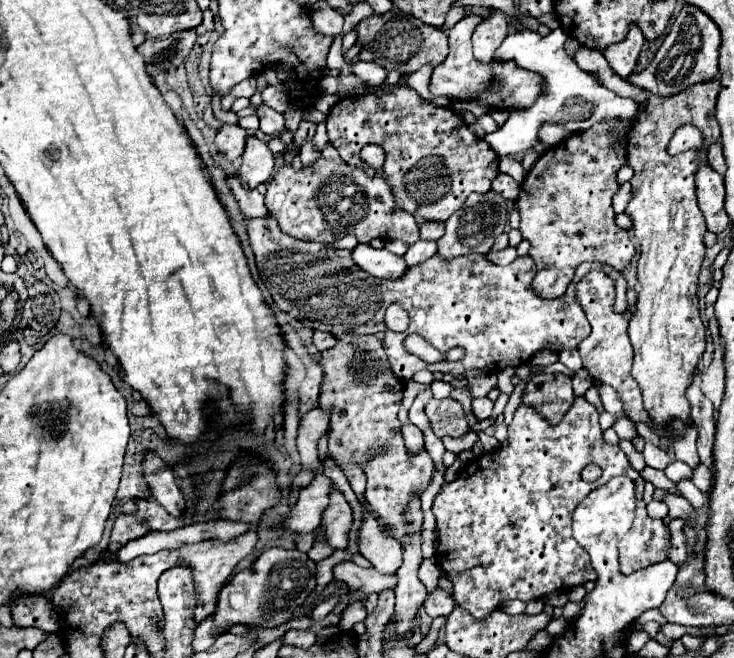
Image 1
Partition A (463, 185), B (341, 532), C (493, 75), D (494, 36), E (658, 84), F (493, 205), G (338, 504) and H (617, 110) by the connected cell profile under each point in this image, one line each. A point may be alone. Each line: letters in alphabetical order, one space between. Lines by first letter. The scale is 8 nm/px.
A
B G
C
D
E
F
H

